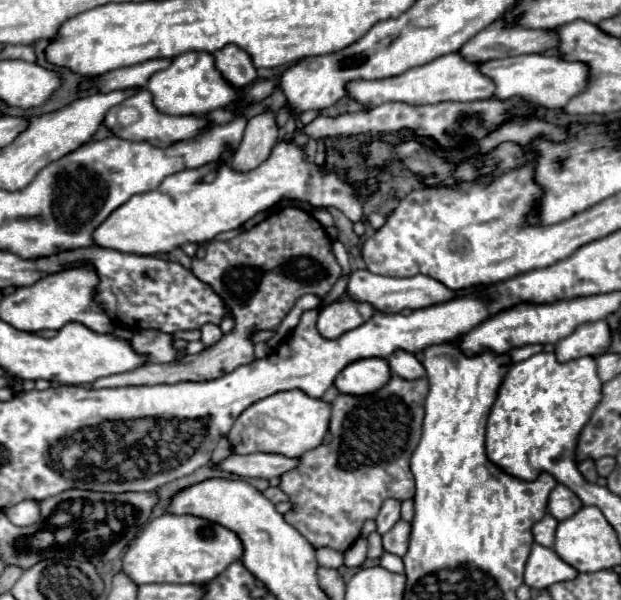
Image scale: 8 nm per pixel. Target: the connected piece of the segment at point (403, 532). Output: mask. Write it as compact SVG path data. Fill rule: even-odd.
M399 520L387 534L383 534L383 550L395 556L403 556L409 546L409 532L411 532L411 524Z

